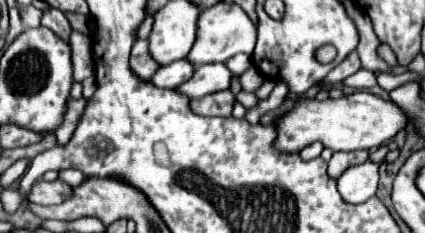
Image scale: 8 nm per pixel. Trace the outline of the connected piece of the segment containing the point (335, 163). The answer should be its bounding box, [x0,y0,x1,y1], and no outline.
[328,151,368,179]

